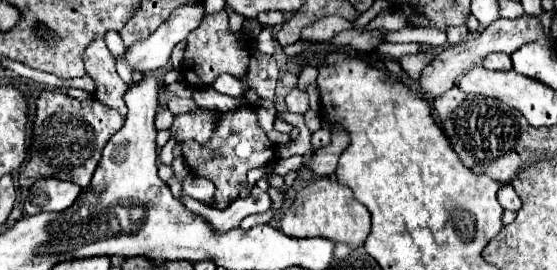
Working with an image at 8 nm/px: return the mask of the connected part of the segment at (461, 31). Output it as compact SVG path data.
M466 25L450 27L450 29L446 31L446 35L448 35L448 45L456 45L456 43L460 43L460 41L466 39L466 35L468 35L468 27L466 27Z

